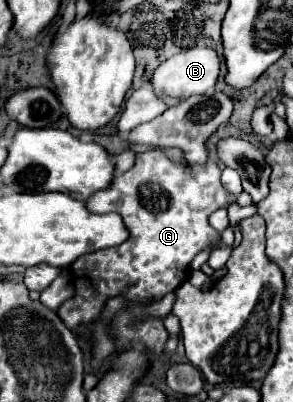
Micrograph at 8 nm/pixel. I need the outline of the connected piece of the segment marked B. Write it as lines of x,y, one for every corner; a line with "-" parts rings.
189,48
165,60
153,74
153,88
165,100
185,100
191,94
207,94
215,88
221,70
221,58
215,48

